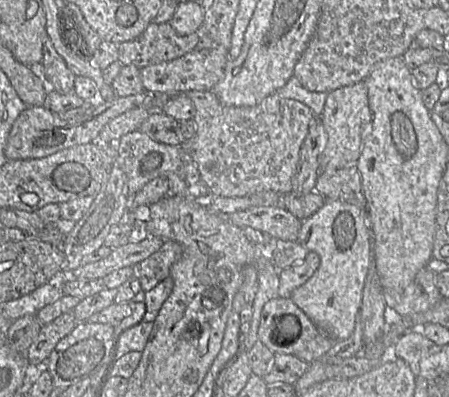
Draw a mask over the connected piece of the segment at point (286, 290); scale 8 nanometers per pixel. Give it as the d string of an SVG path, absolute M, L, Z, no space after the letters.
M308 252L302 262L279 271L278 297L291 298L292 293L313 276L319 265L319 255L316 252Z

